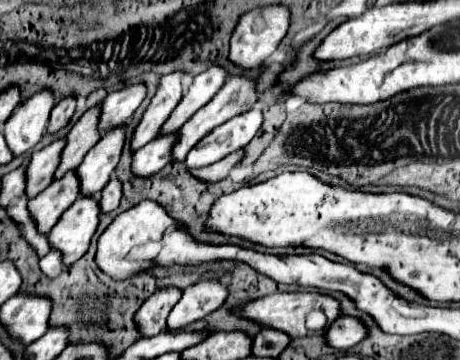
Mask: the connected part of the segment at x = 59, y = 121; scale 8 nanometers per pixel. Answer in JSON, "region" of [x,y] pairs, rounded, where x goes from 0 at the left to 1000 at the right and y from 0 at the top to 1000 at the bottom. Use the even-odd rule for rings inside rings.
{"region":[[[137,272],[128,289],[120,289],[120,300],[111,306],[102,372],[120,372],[133,356],[141,356],[146,339],[154,333],[159,311],[163,311],[163,272]]]}

